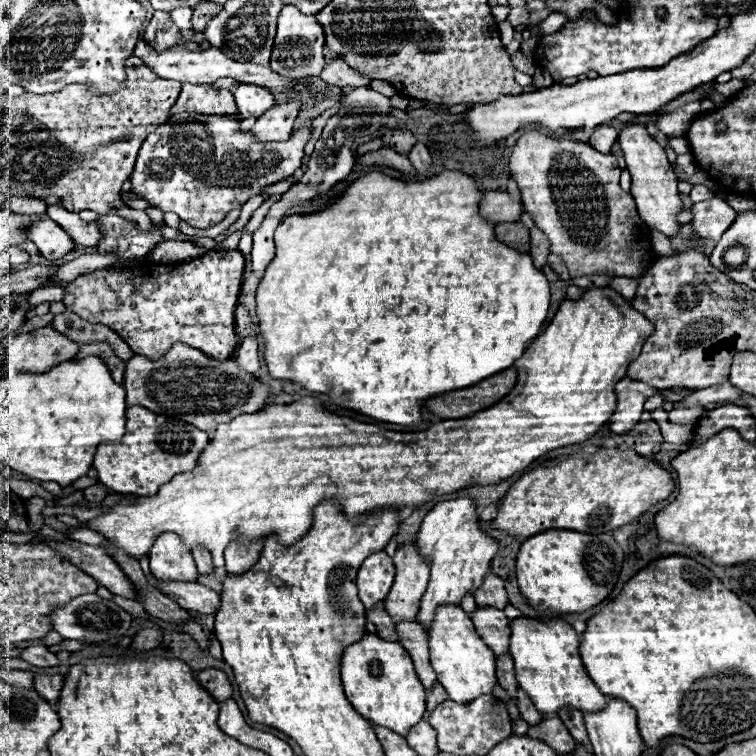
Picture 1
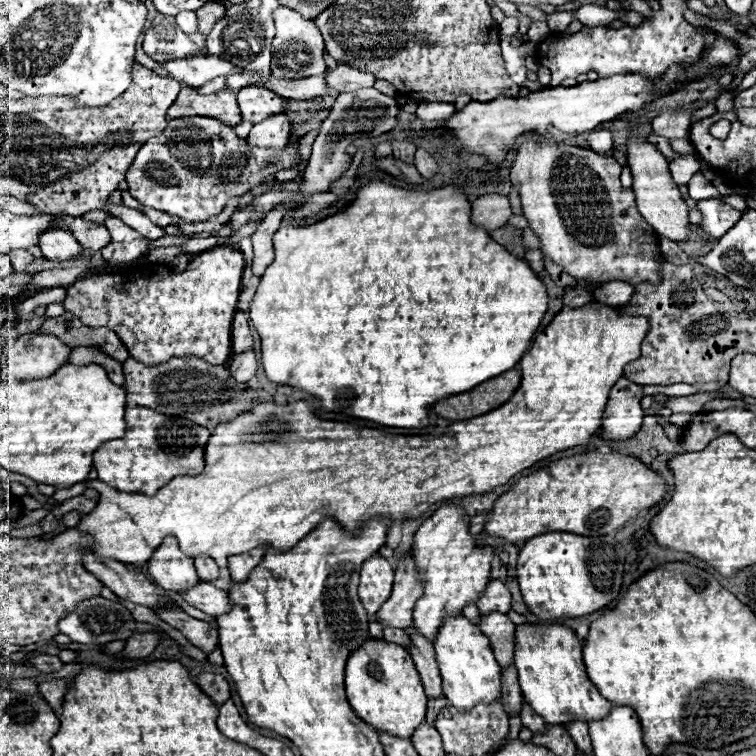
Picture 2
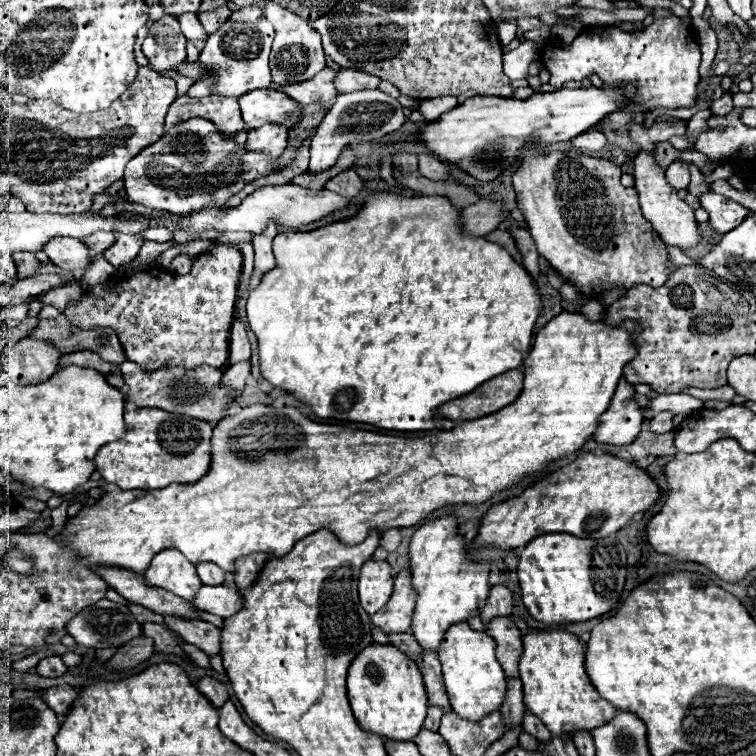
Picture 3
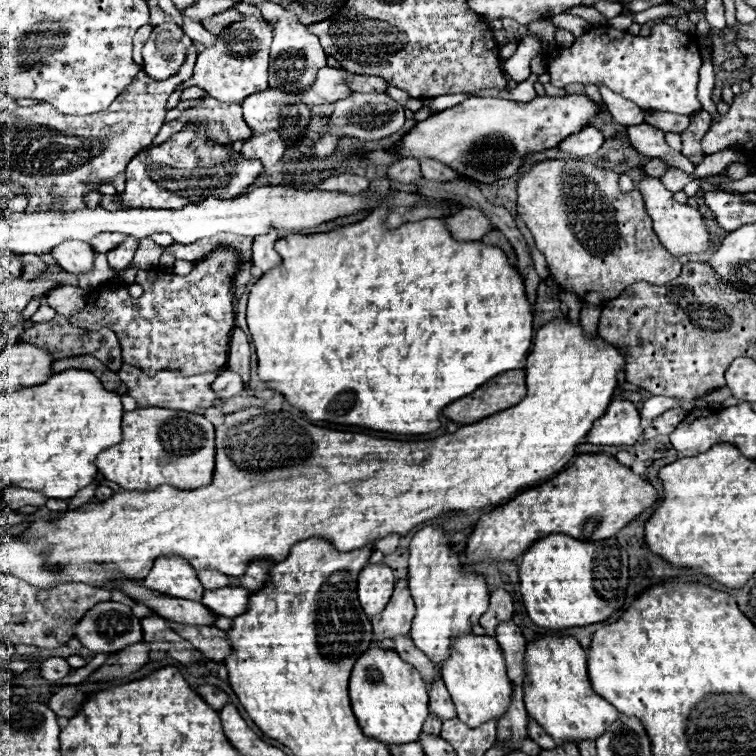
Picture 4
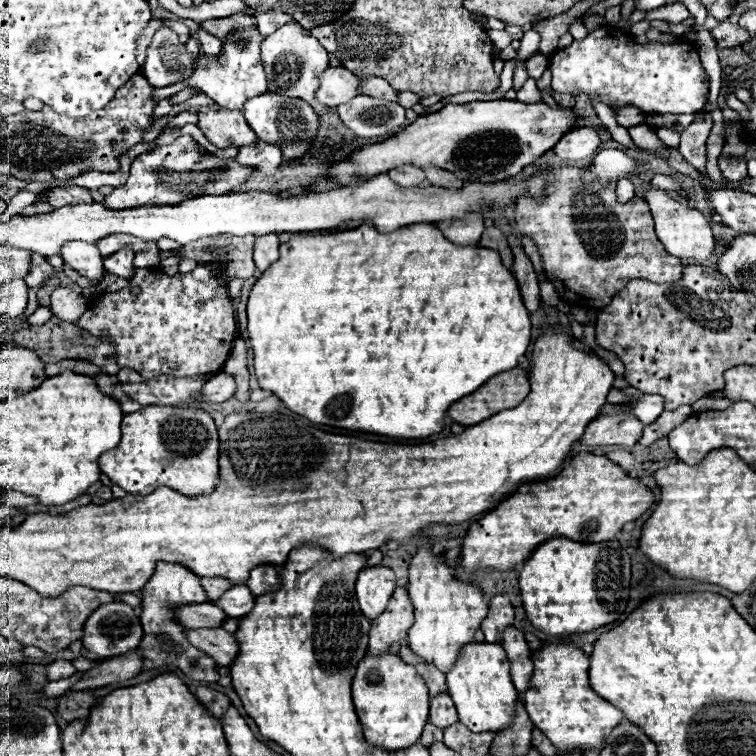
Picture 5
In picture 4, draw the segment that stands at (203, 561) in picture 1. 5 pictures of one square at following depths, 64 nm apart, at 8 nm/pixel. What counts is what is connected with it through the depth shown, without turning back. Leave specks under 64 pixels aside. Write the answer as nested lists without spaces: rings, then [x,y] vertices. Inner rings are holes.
[[[212,570],[198,572],[198,578],[206,590],[218,590],[218,588],[226,588],[230,584],[228,576],[224,576],[220,572],[212,572]]]

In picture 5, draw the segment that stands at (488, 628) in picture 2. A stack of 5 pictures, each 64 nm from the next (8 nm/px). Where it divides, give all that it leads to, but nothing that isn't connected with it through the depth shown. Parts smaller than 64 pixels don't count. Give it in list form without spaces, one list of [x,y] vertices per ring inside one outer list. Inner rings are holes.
[[[514,626],[506,628],[502,646],[510,660],[510,672],[512,672],[514,686],[518,688],[518,692],[526,692],[530,688],[534,664],[532,664],[532,652],[524,640],[524,634],[518,632]]]

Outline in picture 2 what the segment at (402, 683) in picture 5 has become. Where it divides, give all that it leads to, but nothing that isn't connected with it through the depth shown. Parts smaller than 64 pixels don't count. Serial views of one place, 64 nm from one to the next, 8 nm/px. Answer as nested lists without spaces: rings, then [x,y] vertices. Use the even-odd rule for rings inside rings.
[[[368,640],[346,664],[346,696],[368,726],[378,732],[388,732],[398,738],[410,738],[426,718],[426,694],[408,650],[384,640]]]

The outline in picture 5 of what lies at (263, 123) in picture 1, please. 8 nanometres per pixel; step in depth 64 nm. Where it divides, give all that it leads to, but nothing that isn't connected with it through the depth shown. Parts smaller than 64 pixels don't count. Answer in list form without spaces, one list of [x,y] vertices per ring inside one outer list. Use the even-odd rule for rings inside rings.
[[[258,140],[258,144],[254,144],[254,146],[240,148],[236,162],[244,164],[244,166],[252,166],[258,172],[262,172],[264,176],[272,176],[276,172],[276,168],[282,164],[282,150]]]

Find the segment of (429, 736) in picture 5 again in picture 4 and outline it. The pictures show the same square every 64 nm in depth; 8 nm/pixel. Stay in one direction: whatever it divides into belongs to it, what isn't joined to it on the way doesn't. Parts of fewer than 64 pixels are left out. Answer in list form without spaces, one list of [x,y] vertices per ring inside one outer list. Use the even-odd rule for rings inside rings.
[[[428,716],[426,722],[424,722],[424,728],[422,728],[422,734],[440,736],[440,730],[442,730],[442,722],[436,720],[436,716]]]

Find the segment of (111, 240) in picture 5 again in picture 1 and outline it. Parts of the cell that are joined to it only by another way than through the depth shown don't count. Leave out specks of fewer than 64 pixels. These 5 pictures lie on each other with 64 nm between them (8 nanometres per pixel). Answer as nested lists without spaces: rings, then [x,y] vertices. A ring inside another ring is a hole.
[[[48,208],[46,214],[48,214],[58,226],[62,226],[62,228],[72,236],[72,240],[74,240],[78,246],[96,248],[96,246],[100,244],[102,232],[100,232],[100,228],[98,228],[96,222],[84,222],[84,220],[80,220],[78,214],[68,212],[68,210],[64,210],[64,208]]]

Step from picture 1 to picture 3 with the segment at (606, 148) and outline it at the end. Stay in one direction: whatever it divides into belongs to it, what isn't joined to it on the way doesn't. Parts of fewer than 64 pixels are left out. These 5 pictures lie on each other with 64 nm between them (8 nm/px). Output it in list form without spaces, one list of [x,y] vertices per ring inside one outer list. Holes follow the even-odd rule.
[[[590,128],[588,132],[572,138],[570,144],[574,150],[578,150],[582,154],[592,154],[592,152],[598,152],[606,146],[606,136],[602,132],[598,132],[596,128]]]

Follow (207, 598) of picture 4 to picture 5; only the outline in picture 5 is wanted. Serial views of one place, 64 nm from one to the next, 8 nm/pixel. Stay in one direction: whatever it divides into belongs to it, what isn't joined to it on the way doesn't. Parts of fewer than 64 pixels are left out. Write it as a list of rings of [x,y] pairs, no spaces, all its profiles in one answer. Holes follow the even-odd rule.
[[[238,584],[238,586],[232,586],[228,592],[224,592],[224,596],[214,604],[218,608],[222,608],[228,616],[244,618],[254,608],[254,602],[256,602],[256,596],[248,590],[248,586]]]

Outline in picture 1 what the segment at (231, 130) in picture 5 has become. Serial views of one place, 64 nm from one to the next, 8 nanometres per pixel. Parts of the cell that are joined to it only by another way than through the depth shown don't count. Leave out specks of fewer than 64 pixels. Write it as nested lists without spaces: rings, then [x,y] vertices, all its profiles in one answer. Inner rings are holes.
[[[182,84],[182,92],[170,114],[196,112],[210,116],[238,116],[238,108],[230,90],[212,90],[210,84]]]

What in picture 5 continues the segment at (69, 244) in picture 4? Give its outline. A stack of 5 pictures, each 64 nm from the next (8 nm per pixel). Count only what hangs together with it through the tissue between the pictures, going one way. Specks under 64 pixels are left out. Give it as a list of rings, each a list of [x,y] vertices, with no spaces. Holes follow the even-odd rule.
[[[88,242],[64,244],[60,256],[64,258],[64,264],[74,268],[84,278],[92,282],[100,282],[104,278],[104,258],[94,244]]]

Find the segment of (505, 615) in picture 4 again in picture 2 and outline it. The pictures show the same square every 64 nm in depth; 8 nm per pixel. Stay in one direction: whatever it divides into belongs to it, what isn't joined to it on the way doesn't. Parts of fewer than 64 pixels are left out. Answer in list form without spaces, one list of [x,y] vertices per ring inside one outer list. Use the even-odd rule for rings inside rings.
[[[490,580],[484,596],[480,596],[476,606],[482,616],[486,616],[488,612],[508,614],[510,612],[510,590],[500,580]]]

